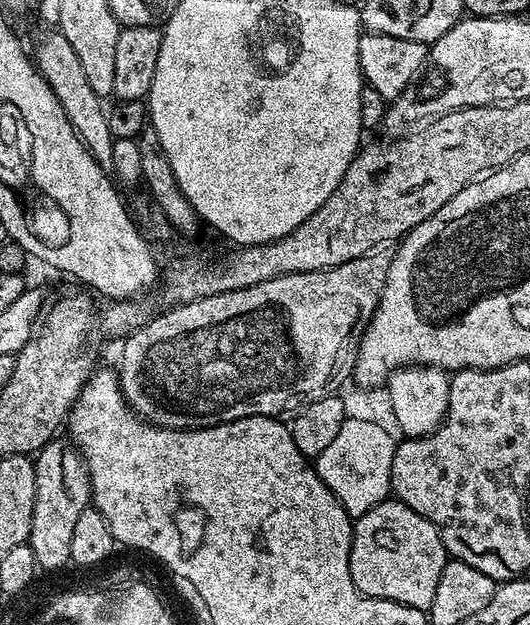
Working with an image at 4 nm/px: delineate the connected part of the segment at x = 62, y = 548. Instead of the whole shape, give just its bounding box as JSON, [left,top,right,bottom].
[28,441,92,571]

